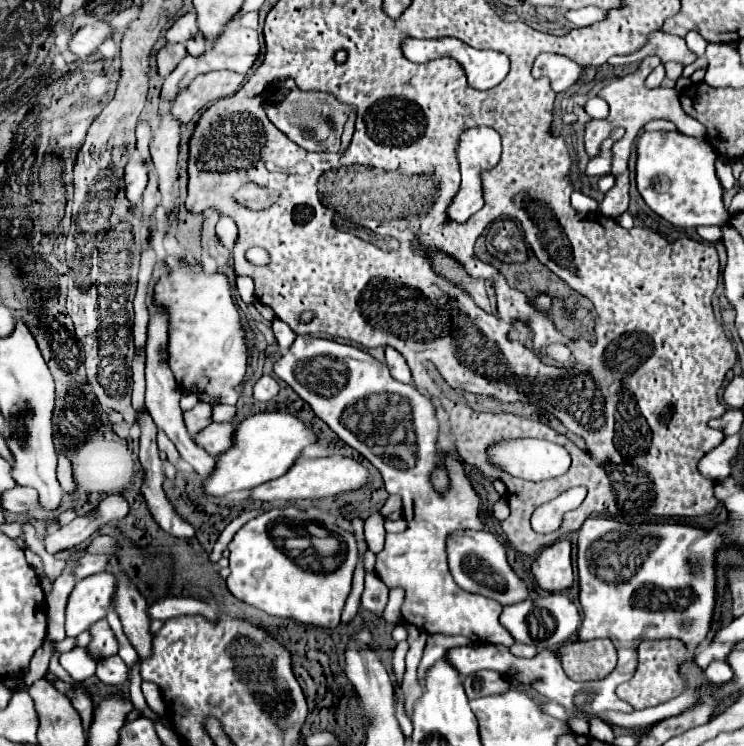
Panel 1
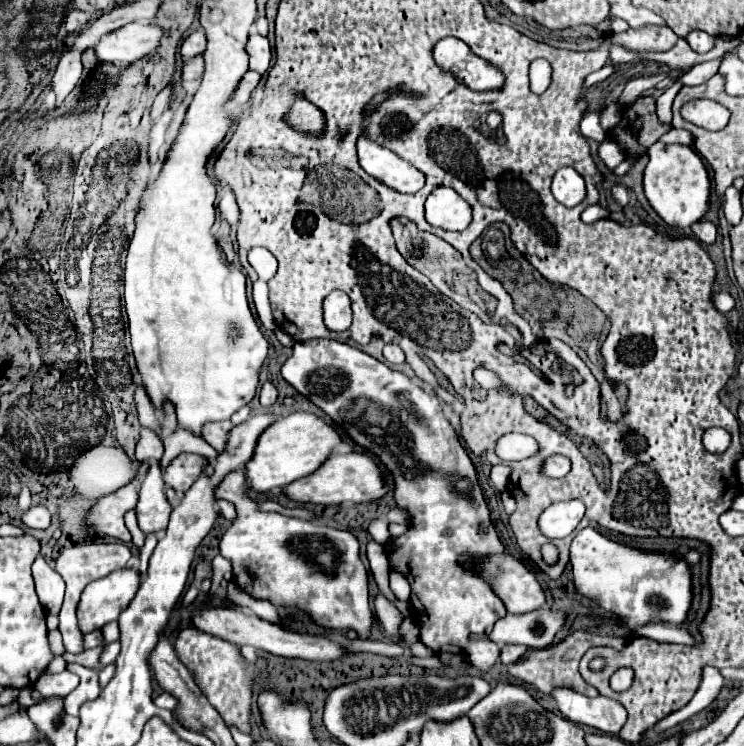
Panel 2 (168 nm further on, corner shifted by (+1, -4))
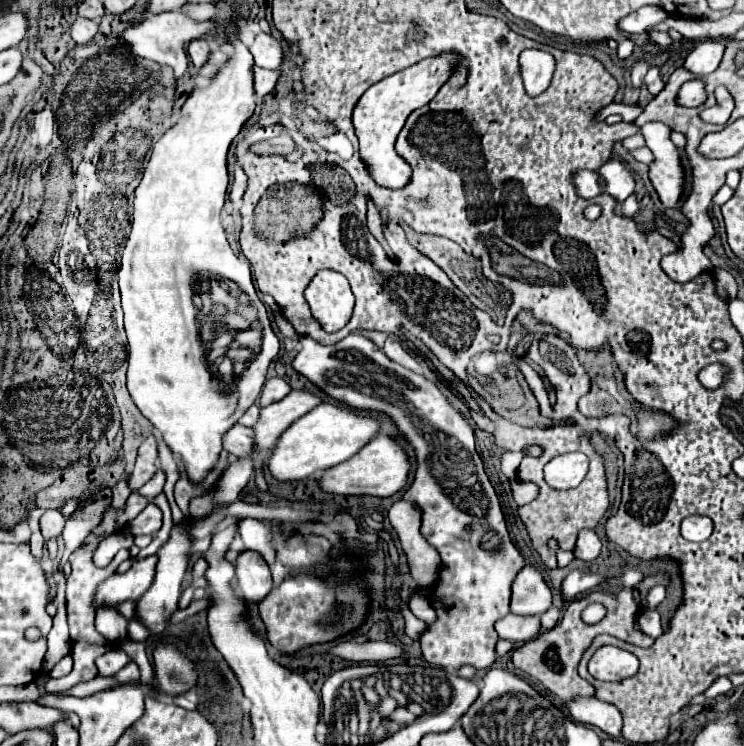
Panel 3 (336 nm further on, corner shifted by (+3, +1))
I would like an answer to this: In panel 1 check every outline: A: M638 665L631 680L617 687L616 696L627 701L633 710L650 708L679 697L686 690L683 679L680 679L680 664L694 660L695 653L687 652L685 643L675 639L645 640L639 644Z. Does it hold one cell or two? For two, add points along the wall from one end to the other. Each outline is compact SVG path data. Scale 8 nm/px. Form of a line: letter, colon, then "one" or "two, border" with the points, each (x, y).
A: one

